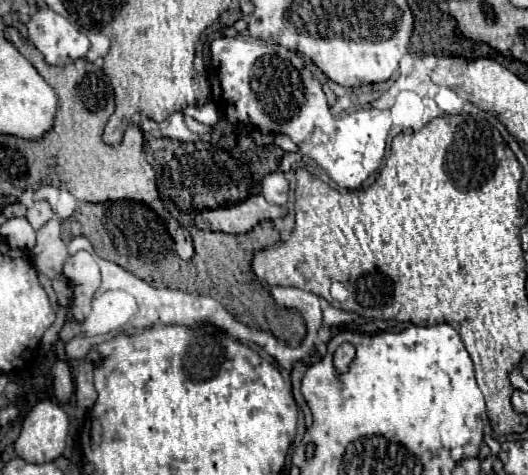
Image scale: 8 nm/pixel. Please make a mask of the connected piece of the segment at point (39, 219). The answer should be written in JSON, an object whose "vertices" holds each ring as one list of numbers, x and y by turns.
{"vertices":[[35,202,35,206,27,210,27,220,35,230,39,230,51,218,53,218,53,210,47,202]]}

